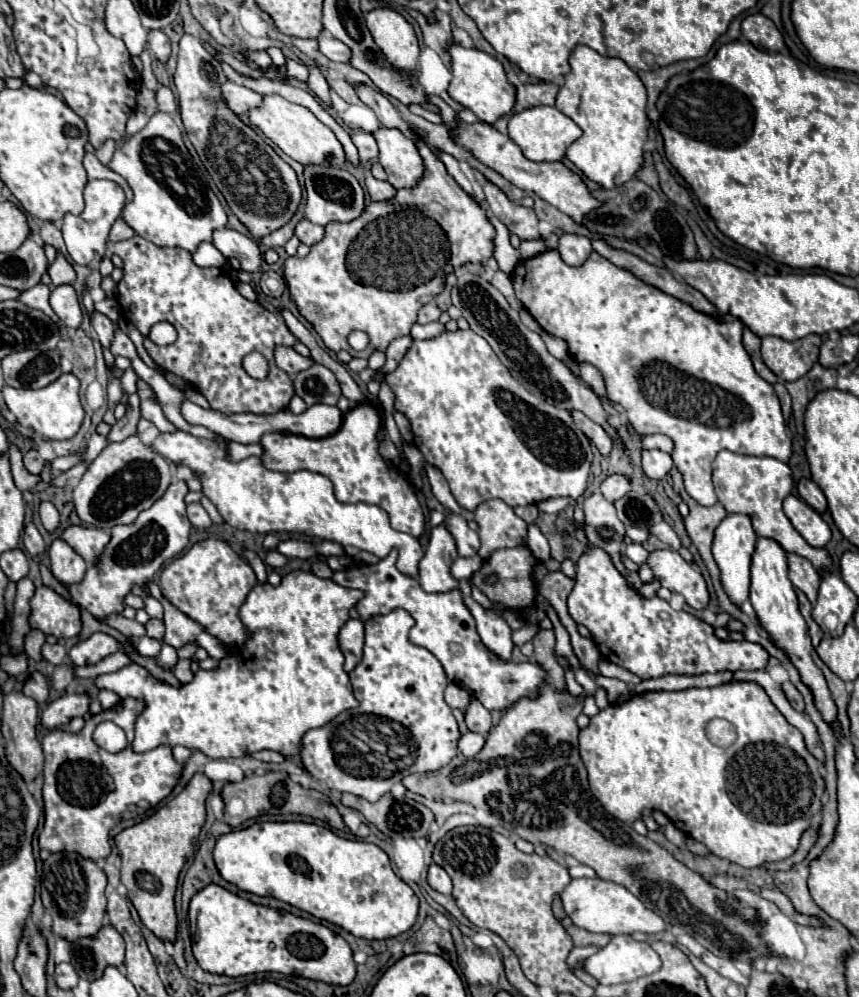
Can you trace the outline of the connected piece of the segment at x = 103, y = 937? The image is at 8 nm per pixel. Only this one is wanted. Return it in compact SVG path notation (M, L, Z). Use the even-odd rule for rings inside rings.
M105 925L97 935L75 939L71 943L71 965L81 979L101 977L107 965L119 967L125 959L125 941L113 925Z

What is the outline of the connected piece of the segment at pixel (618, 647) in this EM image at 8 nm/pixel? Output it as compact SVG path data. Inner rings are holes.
M589 547L589 551L577 563L577 581L569 595L569 613L579 623L593 633L593 641L605 661L621 665L641 679L657 679L663 675L701 675L717 671L737 671L737 669L765 669L769 655L761 645L749 641L721 641L715 637L713 627L697 619L687 611L675 611L671 605L659 597L643 599L615 569L609 555L599 547Z

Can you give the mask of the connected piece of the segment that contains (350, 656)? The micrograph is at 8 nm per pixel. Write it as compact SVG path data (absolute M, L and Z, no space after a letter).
M349 619L339 631L339 647L345 655L345 671L351 673L363 655L363 623L359 619Z

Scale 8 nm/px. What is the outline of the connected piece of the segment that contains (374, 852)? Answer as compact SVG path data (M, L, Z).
M255 823L247 829L231 831L217 839L213 859L221 877L237 885L241 891L259 897L275 897L305 913L311 913L317 919L335 923L355 937L379 941L397 937L409 931L417 921L419 899L413 889L393 873L389 857L383 849L367 841L339 837L331 829L315 823Z

